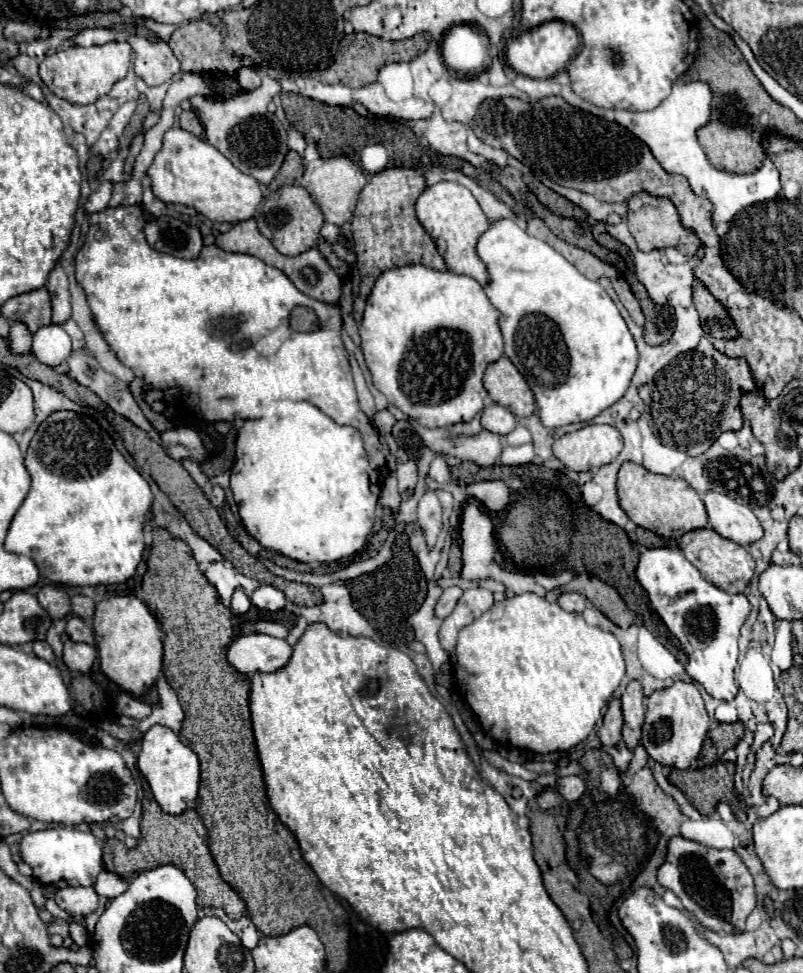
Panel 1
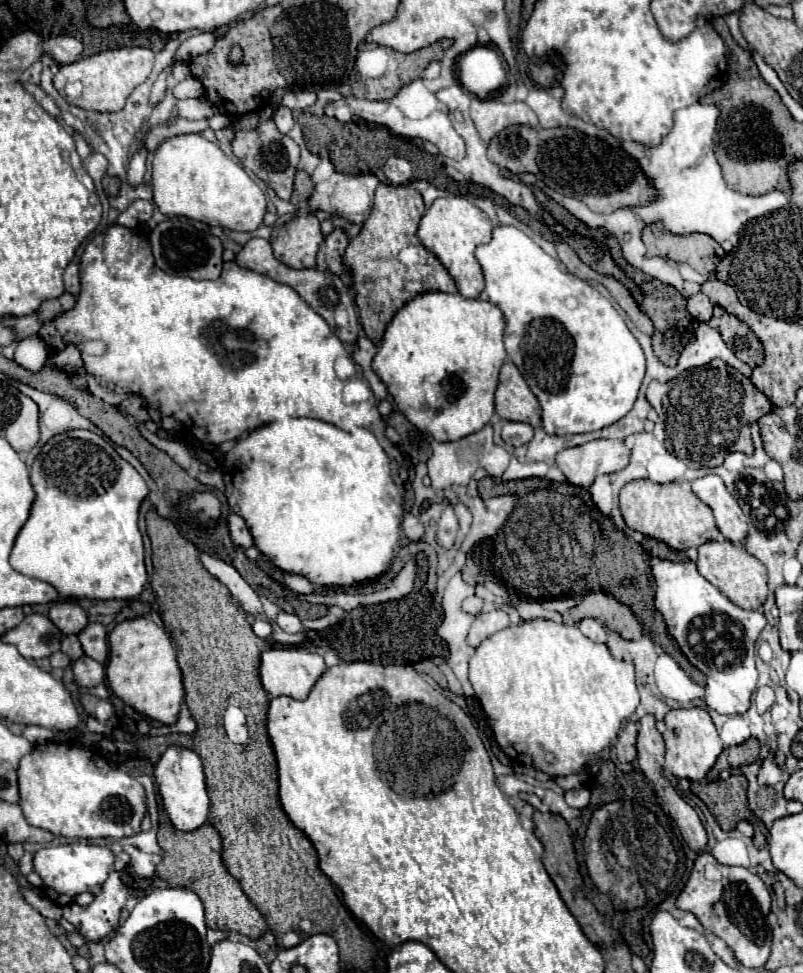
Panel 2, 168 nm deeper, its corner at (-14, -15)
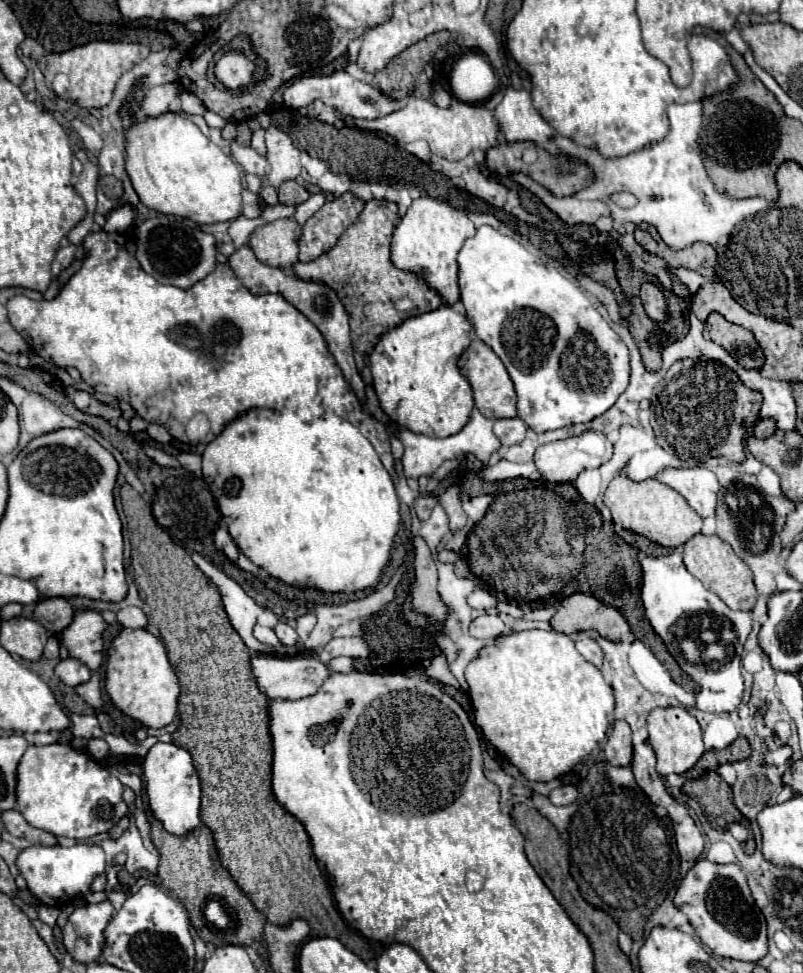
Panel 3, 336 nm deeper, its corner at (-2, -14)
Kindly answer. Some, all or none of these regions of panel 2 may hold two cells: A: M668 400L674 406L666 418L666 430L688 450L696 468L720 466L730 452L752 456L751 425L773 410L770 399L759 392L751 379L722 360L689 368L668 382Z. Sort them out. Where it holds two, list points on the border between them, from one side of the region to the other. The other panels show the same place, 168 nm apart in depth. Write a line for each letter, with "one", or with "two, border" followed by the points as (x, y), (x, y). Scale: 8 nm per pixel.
A: one

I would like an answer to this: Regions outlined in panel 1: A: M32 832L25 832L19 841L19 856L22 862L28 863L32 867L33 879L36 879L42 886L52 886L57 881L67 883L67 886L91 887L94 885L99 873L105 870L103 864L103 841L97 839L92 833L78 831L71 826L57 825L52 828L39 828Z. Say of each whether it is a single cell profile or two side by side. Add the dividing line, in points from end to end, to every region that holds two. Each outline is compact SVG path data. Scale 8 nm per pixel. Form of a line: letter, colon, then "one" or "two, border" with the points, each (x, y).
A: one

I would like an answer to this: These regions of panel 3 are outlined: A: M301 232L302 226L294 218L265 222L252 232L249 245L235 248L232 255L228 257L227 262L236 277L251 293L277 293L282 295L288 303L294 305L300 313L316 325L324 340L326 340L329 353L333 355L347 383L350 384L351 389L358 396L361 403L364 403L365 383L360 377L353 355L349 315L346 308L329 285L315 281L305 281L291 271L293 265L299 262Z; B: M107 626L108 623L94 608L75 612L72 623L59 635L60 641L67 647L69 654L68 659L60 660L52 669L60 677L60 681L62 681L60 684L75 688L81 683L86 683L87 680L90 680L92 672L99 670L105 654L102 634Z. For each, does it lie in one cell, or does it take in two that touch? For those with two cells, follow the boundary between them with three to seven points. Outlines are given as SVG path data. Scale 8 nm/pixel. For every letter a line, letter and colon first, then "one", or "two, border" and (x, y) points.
A: two, border (249, 245), (253, 254), (262, 262), (290, 270)
B: two, border (68, 656), (78, 658), (91, 672)

